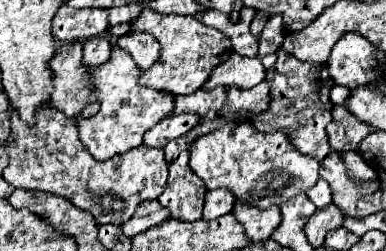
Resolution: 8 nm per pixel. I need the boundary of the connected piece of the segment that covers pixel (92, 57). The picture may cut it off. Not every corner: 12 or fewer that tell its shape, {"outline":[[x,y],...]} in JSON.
{"outline":[[105,36],[83,42],[85,66],[109,60],[111,44]]}

